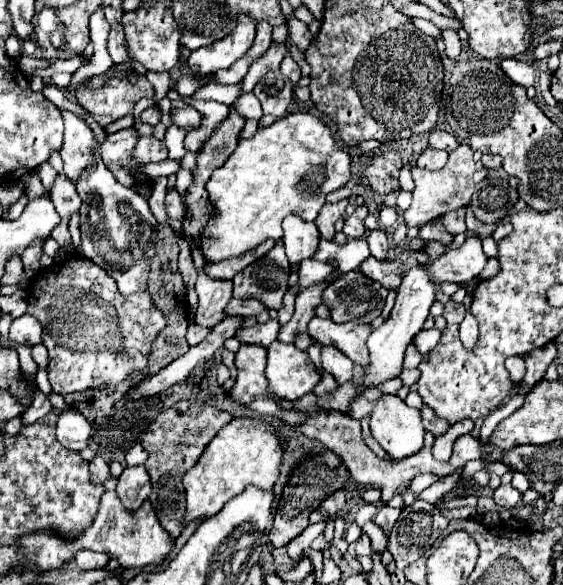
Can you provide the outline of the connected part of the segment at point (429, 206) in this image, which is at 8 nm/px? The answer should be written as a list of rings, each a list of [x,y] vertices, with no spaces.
[[[462,143],[456,151],[450,153],[448,163],[440,171],[424,171],[418,167],[412,167],[412,179],[416,183],[412,191],[412,205],[404,213],[404,221],[408,227],[420,227],[424,223],[430,223],[434,219],[440,219],[444,213],[454,211],[458,207],[466,207],[470,203],[472,191],[474,191],[474,159],[472,159],[472,149]]]

